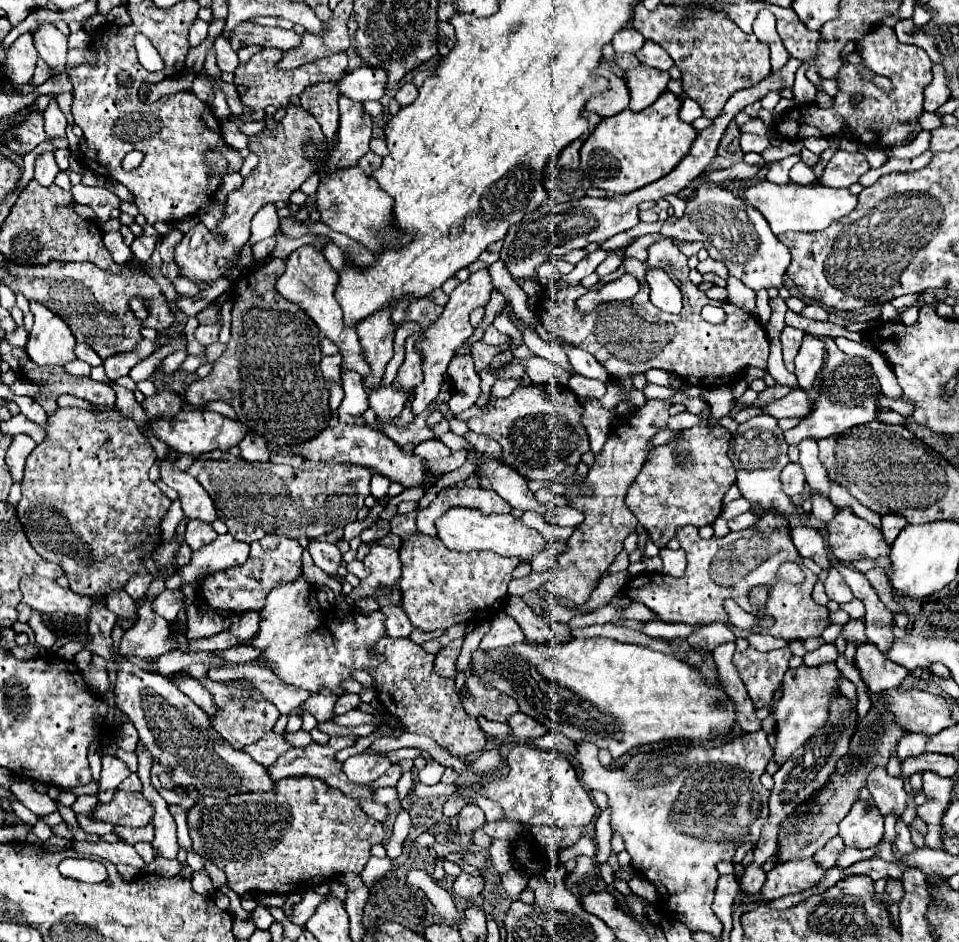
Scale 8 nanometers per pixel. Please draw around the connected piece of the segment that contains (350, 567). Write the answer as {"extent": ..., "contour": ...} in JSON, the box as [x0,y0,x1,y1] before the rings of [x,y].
{"extent":[345,560,369,580],"contour":[[[353,560],[353,562],[349,562],[349,564],[345,564],[345,568],[347,568],[347,572],[351,572],[353,576],[357,576],[359,580],[365,580],[367,576],[369,576],[369,570],[363,566],[363,562],[359,562],[359,560]]]}

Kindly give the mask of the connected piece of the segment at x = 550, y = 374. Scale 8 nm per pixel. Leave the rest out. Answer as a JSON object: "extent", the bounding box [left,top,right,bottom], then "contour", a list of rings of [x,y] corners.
{"extent":[511,356,571,384],"contour":[[[533,356],[533,358],[518,359],[512,358],[511,364],[522,363],[527,366],[529,370],[529,378],[535,382],[535,384],[567,384],[567,380],[571,378],[569,372],[561,370],[557,364],[545,360],[545,358],[539,358],[539,356]]]}

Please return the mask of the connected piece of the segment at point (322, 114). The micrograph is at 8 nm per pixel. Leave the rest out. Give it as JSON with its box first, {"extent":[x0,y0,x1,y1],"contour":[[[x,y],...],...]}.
{"extent":[301,82,339,144],"contour":[[[337,82],[333,84],[317,84],[301,94],[301,106],[315,116],[321,124],[321,130],[329,144],[335,144],[337,130],[339,130],[339,106],[337,106],[339,90]]]}

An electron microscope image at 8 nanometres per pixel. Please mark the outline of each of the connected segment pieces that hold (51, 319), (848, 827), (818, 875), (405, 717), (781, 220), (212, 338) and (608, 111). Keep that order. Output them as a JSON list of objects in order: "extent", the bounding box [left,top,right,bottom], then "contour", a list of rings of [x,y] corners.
[{"extent":[27,302,75,366],"contour":[[[31,302],[33,328],[27,342],[27,354],[41,366],[57,366],[75,360],[75,336],[69,326],[45,304]]]},{"extent":[839,800,883,850],"contour":[[[857,800],[839,824],[839,836],[845,846],[859,850],[877,846],[883,834],[883,816],[873,806],[873,800]]]},{"extent":[757,860,823,900],"contour":[[[807,860],[781,862],[771,872],[767,872],[767,880],[757,894],[757,900],[775,900],[785,894],[795,894],[805,888],[815,886],[823,878],[823,870]]]},{"extent":[367,636,485,758],"contour":[[[391,636],[379,638],[373,650],[385,656],[385,660],[379,666],[367,670],[375,680],[377,700],[381,702],[387,714],[399,720],[403,732],[431,736],[441,748],[445,748],[451,756],[457,758],[465,758],[485,748],[485,732],[479,728],[477,720],[465,712],[455,692],[455,678],[441,678],[433,672],[435,654],[425,652],[409,638]]]},{"extent":[745,180,857,234],"contour":[[[761,180],[745,190],[745,200],[757,210],[761,210],[773,234],[789,230],[803,230],[803,232],[825,230],[831,222],[849,216],[857,208],[857,196],[853,196],[847,188],[829,188],[819,182],[799,186],[799,184],[773,184],[769,180]]]},{"extent":[195,310,221,346],"contour":[[[219,310],[219,316],[217,316],[217,322],[213,322],[213,324],[199,324],[199,326],[197,326],[195,338],[197,338],[197,342],[201,342],[203,346],[209,346],[209,344],[215,344],[215,342],[217,342],[219,330],[221,330],[221,310]]]},{"extent":[585,66,629,116],"contour":[[[607,66],[597,68],[595,74],[609,80],[609,88],[599,96],[589,98],[587,104],[585,104],[585,110],[595,112],[599,116],[613,116],[613,114],[625,110],[627,104],[629,104],[629,90],[627,90],[623,78],[615,76],[611,72],[611,68],[607,68]]]}]

